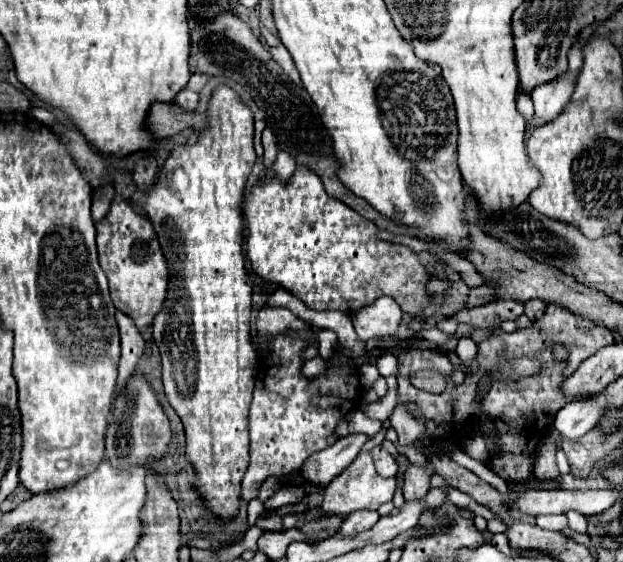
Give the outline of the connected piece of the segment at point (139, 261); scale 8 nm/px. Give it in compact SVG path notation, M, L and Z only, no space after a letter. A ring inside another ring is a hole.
M115 196L109 214L97 224L97 250L99 264L109 278L109 290L115 308L125 312L139 330L149 328L155 314L161 312L169 288L169 270L153 224L149 218L137 214L121 196Z

